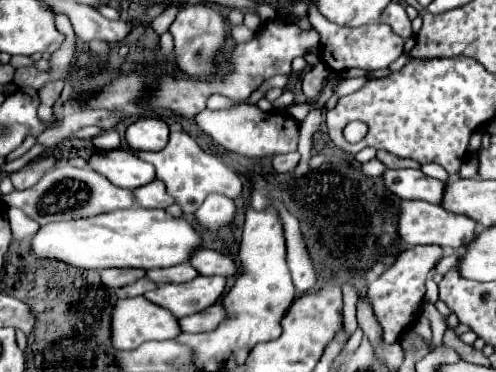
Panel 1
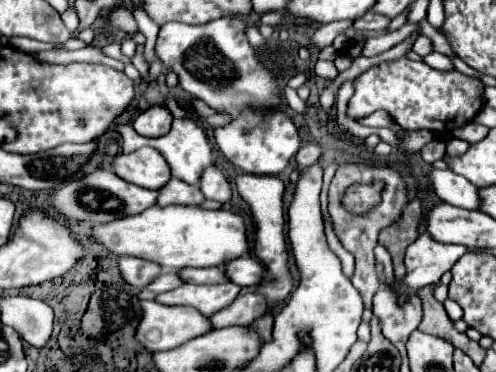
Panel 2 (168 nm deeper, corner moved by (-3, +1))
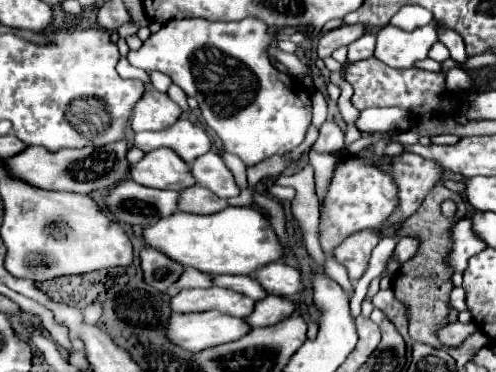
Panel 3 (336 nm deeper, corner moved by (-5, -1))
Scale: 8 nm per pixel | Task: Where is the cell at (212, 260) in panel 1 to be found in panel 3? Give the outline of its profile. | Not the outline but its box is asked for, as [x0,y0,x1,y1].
[255,262,305,296]

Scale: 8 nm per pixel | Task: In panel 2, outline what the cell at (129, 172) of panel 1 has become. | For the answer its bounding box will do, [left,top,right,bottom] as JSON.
[111,148,171,190]

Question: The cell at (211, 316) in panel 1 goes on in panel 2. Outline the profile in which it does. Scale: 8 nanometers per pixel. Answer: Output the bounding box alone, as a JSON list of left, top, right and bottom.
[209,292,267,328]

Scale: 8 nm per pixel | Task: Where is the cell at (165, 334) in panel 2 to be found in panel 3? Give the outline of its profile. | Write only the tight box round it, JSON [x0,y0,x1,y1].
[169,310,251,352]

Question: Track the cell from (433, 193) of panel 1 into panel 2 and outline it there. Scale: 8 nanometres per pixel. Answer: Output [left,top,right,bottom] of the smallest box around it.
[425,168,479,210]

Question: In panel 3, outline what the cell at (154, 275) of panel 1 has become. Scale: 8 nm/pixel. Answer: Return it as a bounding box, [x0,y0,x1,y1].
[213,276,267,300]

